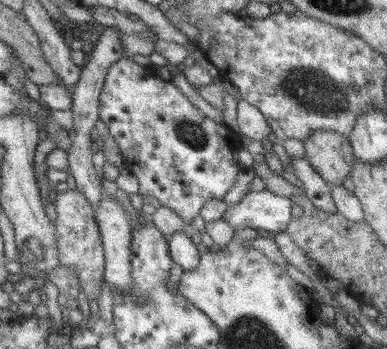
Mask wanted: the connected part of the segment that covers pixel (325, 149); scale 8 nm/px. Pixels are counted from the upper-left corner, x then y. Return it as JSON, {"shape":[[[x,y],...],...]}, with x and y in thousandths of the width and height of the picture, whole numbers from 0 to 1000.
{"shape":[[[806,375],[786,395],[788,456],[853,533],[881,530],[912,473],[912,433],[889,384]]]}

